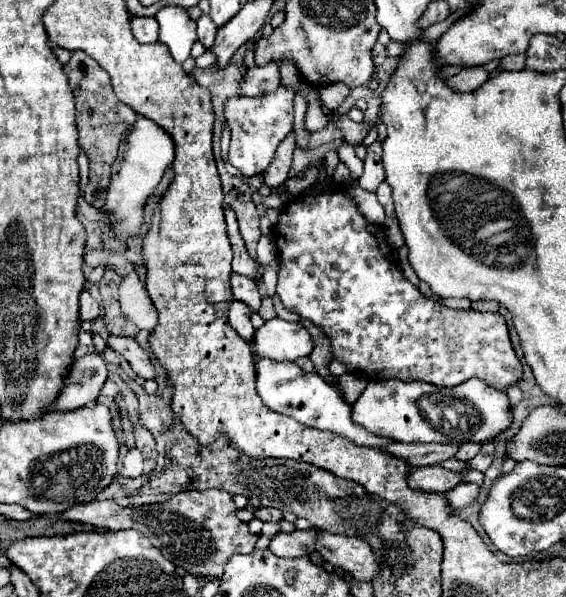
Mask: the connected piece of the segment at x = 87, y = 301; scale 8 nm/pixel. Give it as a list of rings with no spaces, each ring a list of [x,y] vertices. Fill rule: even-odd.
[[[83,290],[80,295],[80,318],[82,320],[94,320],[100,316],[98,303],[91,297],[90,292]]]

